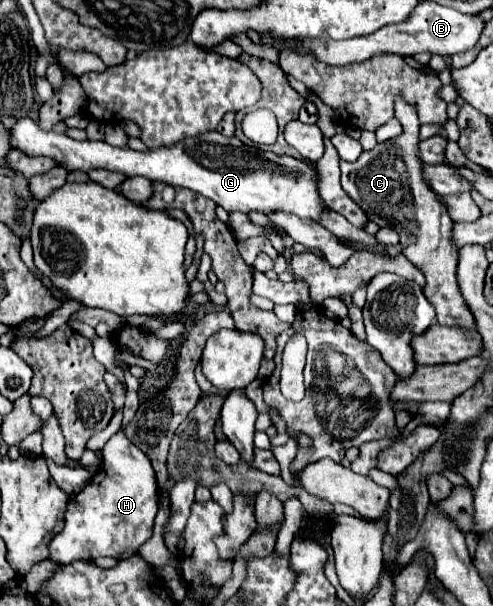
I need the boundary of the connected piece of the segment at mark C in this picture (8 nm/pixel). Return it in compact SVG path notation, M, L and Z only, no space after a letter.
M395 96L395 118L401 122L403 132L387 142L375 144L373 150L363 152L361 158L355 164L341 162L341 186L349 194L353 202L357 202L361 208L365 208L367 218L379 224L389 224L399 232L399 246L401 254L411 260L427 278L427 284L423 288L427 300L437 310L437 322L441 326L455 326L469 332L477 332L477 324L473 320L471 310L467 308L467 302L463 300L463 294L459 292L459 282L455 276L457 258L459 258L459 246L453 242L453 220L447 212L447 206L439 200L435 192L431 192L431 186L427 180L423 180L423 160L419 160L419 116L415 114L415 106L407 104L401 96Z

